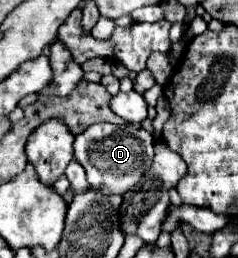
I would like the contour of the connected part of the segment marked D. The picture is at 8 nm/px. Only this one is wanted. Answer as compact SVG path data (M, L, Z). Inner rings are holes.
M97 123L75 137L75 161L79 161L85 167L89 185L97 193L103 195L125 193L129 191L129 187L133 187L133 183L141 179L141 175L153 163L153 135L145 131L141 125Z

